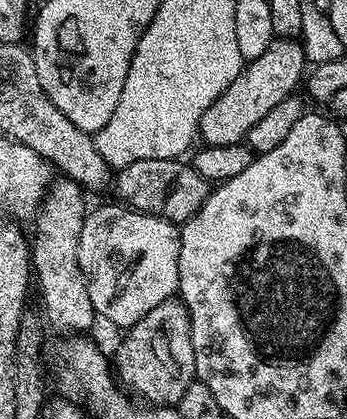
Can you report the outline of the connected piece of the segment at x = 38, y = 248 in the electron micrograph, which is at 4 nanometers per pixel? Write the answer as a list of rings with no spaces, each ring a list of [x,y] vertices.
[[[59,176],[52,181],[43,198],[43,204],[33,219],[35,238],[30,239],[31,264],[33,282],[39,286],[39,294],[43,297],[42,313],[47,313],[46,321],[59,330],[67,332],[87,332],[97,315],[93,308],[93,300],[89,300],[89,288],[85,284],[85,276],[81,272],[81,264],[77,260],[77,244],[81,244],[81,228],[89,213],[89,205],[85,199],[85,191],[75,181],[66,176]]]

